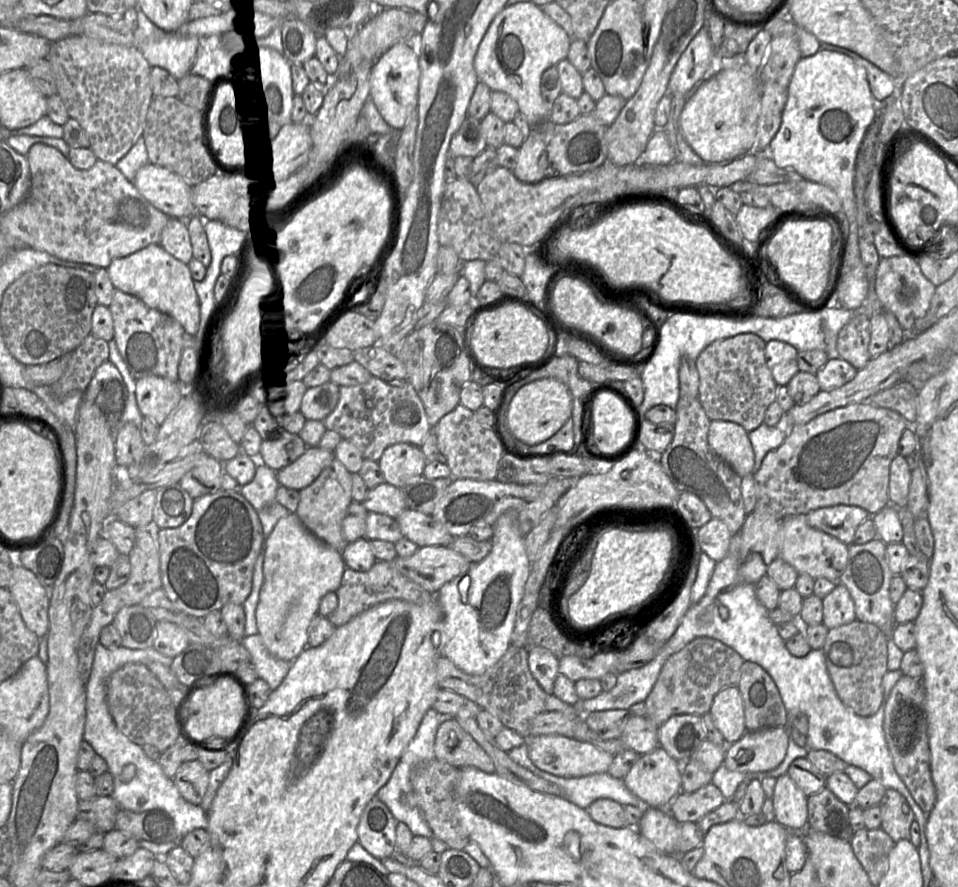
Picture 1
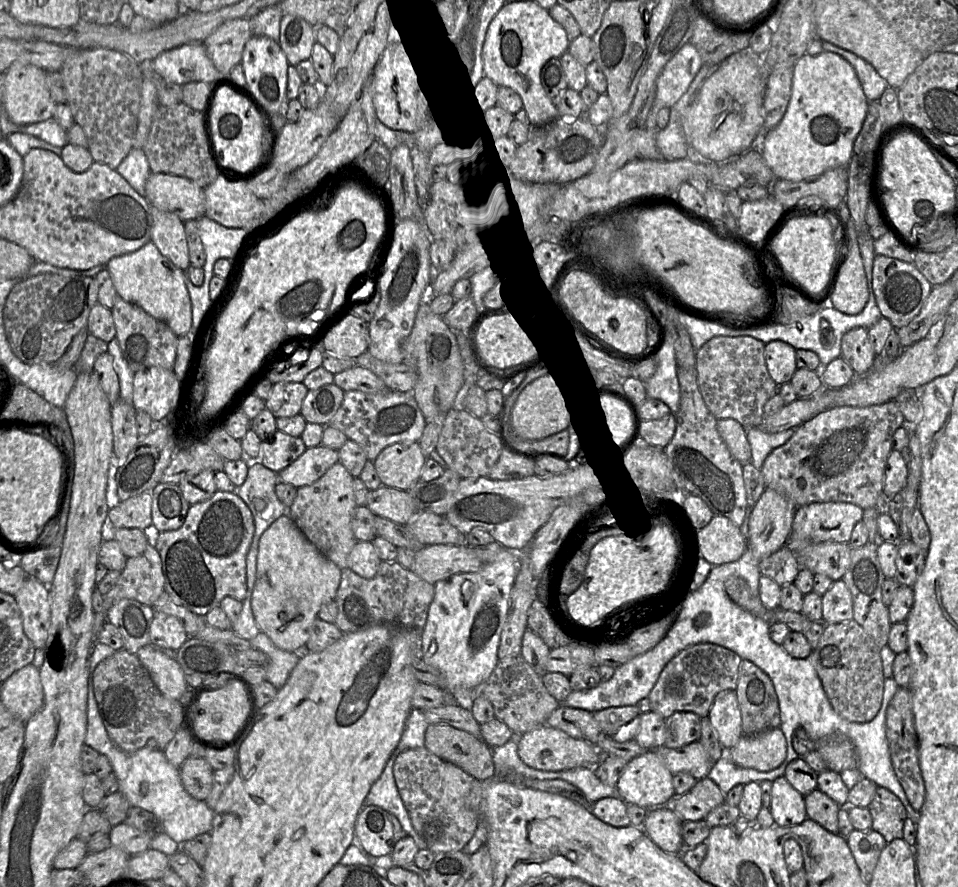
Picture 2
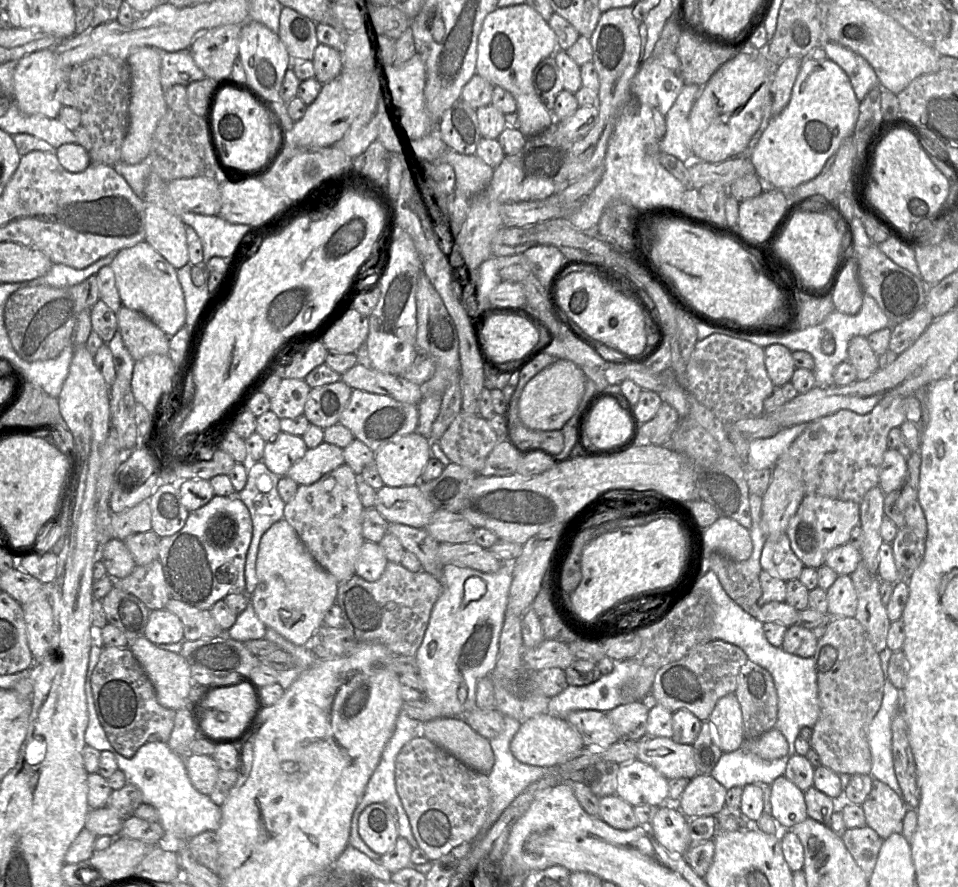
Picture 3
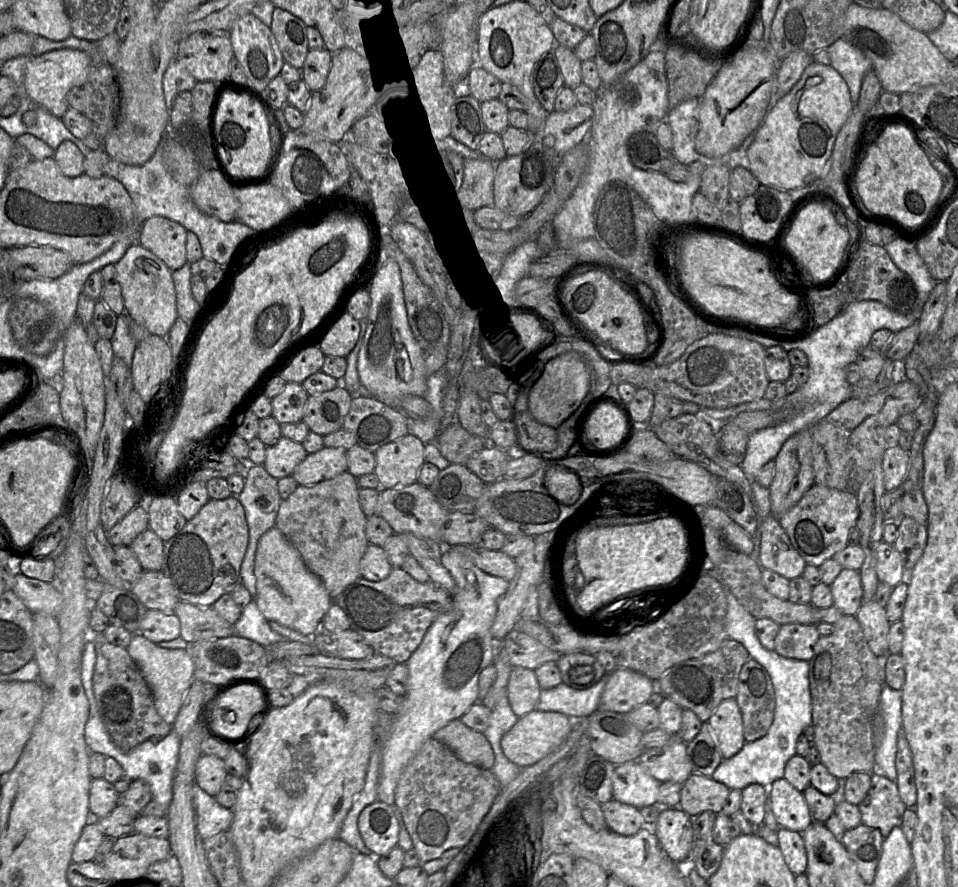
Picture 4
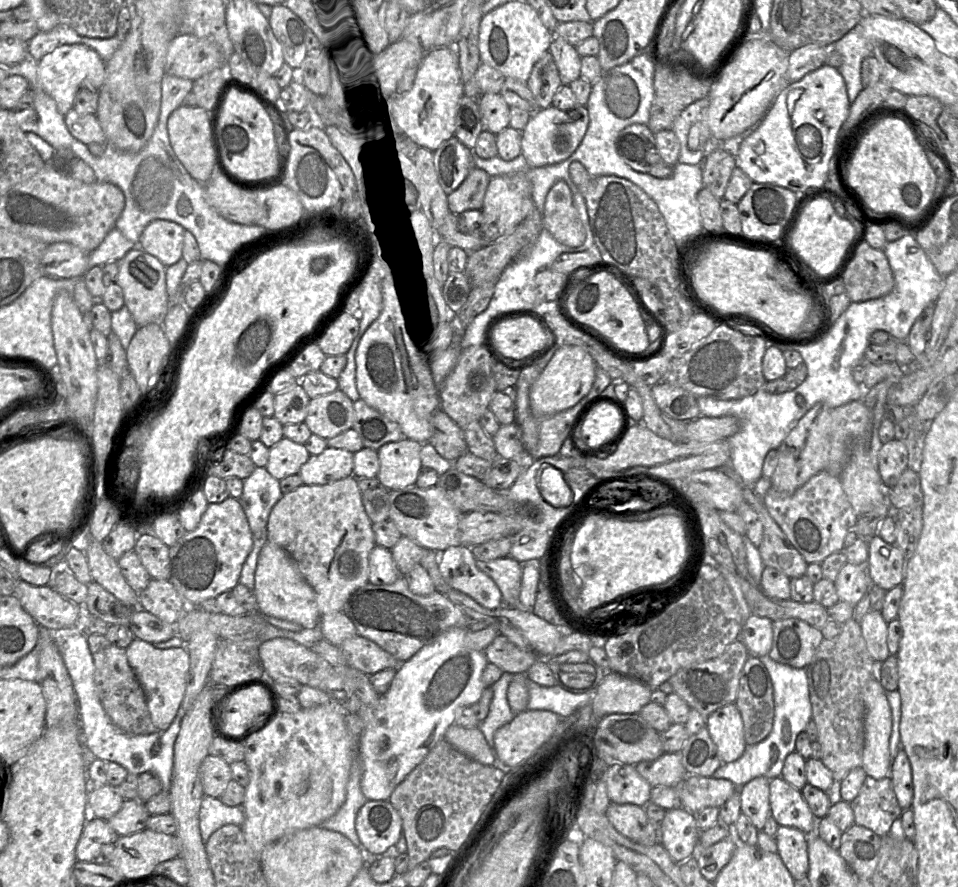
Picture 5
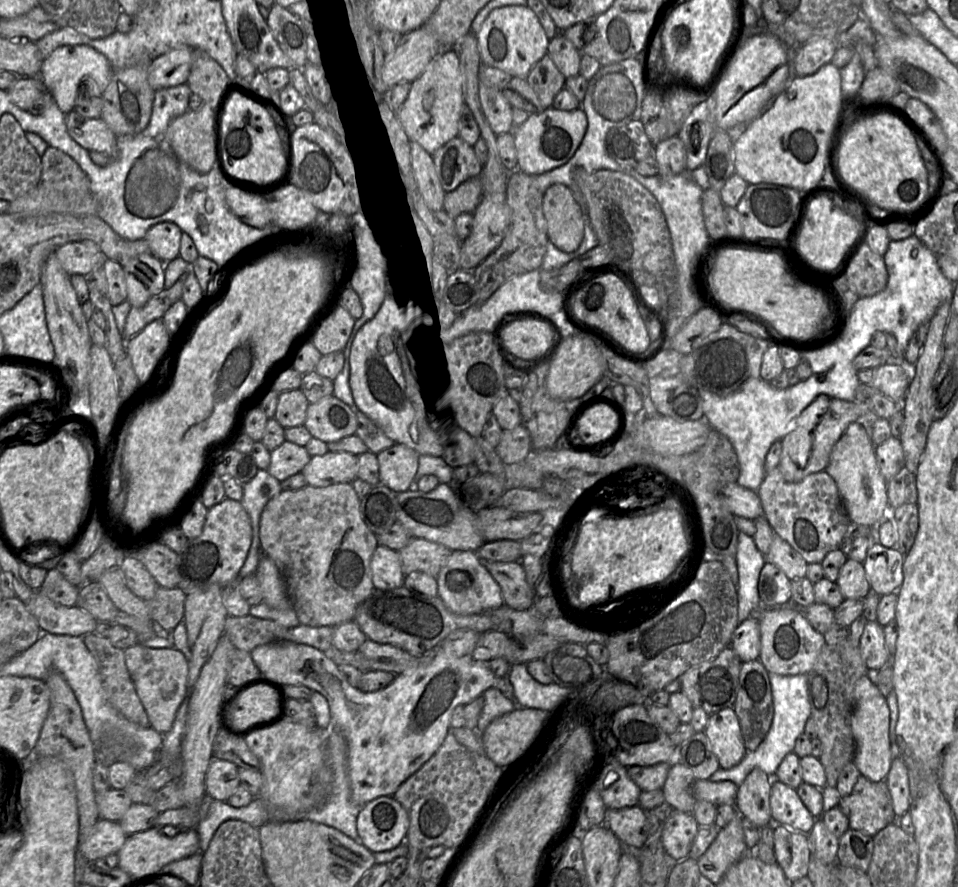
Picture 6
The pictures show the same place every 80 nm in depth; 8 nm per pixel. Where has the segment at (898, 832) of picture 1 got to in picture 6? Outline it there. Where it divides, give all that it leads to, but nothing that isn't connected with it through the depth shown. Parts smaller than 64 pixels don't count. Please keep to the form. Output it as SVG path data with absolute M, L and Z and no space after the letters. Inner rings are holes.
M862 775L838 807L847 816L849 828L871 837L897 819L886 781L870 781Z

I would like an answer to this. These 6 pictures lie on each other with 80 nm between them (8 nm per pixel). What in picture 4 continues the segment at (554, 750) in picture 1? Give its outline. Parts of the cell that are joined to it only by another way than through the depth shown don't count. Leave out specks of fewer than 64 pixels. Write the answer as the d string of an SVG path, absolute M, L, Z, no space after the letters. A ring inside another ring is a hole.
M533 710L520 717L502 737L501 748L511 762L520 768L526 768L558 749L566 741L572 728L573 720L562 713Z

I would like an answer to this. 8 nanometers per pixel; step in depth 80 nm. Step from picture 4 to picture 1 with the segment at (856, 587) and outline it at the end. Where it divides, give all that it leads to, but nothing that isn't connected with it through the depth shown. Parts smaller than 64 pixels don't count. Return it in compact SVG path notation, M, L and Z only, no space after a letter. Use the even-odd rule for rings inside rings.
M835 583L835 588L822 599L822 624L827 629L848 624L856 620L854 601L849 591L841 583Z

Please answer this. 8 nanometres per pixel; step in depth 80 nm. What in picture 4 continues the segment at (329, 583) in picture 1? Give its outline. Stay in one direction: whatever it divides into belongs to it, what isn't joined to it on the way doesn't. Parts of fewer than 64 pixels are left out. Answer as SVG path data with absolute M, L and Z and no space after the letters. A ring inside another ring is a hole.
M275 526L259 539L255 576L254 601L268 621L278 622L305 636L313 636L320 629L322 618L333 600L321 580L306 567L297 549Z

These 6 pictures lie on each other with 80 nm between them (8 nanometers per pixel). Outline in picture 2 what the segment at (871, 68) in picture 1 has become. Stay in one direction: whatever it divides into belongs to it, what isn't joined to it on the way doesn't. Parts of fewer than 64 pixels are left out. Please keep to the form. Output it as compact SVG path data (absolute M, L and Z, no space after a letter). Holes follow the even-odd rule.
M822 41L822 48L824 51L840 55L852 65L868 101L880 99L889 85L869 62L851 51L835 46L827 41Z

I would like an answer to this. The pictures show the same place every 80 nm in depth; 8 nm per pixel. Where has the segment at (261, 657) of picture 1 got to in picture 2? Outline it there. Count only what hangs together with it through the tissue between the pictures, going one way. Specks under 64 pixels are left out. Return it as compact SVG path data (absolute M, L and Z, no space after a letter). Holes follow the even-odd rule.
M259 632L251 639L253 648L264 652L268 658L266 680L278 690L287 682L292 670L301 656L300 652L289 652L276 647L270 638L263 632Z

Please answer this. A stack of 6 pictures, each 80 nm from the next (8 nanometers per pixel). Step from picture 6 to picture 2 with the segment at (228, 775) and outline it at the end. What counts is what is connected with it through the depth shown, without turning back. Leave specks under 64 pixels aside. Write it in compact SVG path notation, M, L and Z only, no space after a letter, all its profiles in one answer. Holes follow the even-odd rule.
M189 756L179 768L185 790L195 799L204 801L211 792L214 769L203 757Z

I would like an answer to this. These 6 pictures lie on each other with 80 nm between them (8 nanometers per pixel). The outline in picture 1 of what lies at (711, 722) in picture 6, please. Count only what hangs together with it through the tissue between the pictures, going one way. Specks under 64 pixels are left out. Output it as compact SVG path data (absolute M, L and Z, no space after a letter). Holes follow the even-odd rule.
M737 686L720 690L714 697L709 713L727 745L735 743L747 732L743 699Z

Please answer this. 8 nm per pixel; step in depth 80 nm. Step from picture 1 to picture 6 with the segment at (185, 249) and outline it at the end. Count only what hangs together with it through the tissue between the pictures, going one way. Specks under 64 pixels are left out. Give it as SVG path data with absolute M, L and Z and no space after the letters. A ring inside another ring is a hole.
M165 221L152 226L144 239L151 253L163 263L168 263L180 254L181 228L173 222Z

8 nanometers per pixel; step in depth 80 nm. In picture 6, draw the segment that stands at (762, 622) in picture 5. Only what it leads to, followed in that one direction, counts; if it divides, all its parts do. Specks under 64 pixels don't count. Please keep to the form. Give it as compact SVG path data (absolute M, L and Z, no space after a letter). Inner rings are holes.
M756 614L738 625L733 633L730 647L742 662L759 659L761 649L760 626Z

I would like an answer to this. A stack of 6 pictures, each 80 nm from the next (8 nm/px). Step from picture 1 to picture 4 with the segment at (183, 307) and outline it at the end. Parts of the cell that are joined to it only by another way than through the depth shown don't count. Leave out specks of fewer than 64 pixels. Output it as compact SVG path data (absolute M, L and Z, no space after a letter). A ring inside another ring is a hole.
M138 242L128 248L115 268L128 317L145 327L150 334L167 337L178 318L173 271Z

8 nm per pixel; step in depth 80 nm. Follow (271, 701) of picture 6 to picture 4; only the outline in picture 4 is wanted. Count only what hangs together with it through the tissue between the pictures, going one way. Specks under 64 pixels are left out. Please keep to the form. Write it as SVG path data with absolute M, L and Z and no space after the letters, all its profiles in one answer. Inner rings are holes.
M240 685L222 694L208 712L208 728L216 736L234 738L241 735L250 718L262 707L260 690Z

